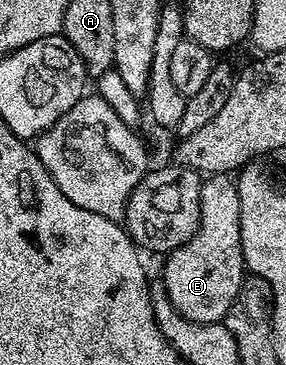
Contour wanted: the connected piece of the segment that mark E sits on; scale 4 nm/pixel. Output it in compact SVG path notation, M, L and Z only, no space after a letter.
M211 174L200 187L200 226L189 241L182 243L164 261L164 293L168 301L181 313L185 322L194 325L214 325L223 322L230 307L237 302L240 285L246 276L246 266L242 255L242 235L240 234L240 208L236 182L229 174Z

